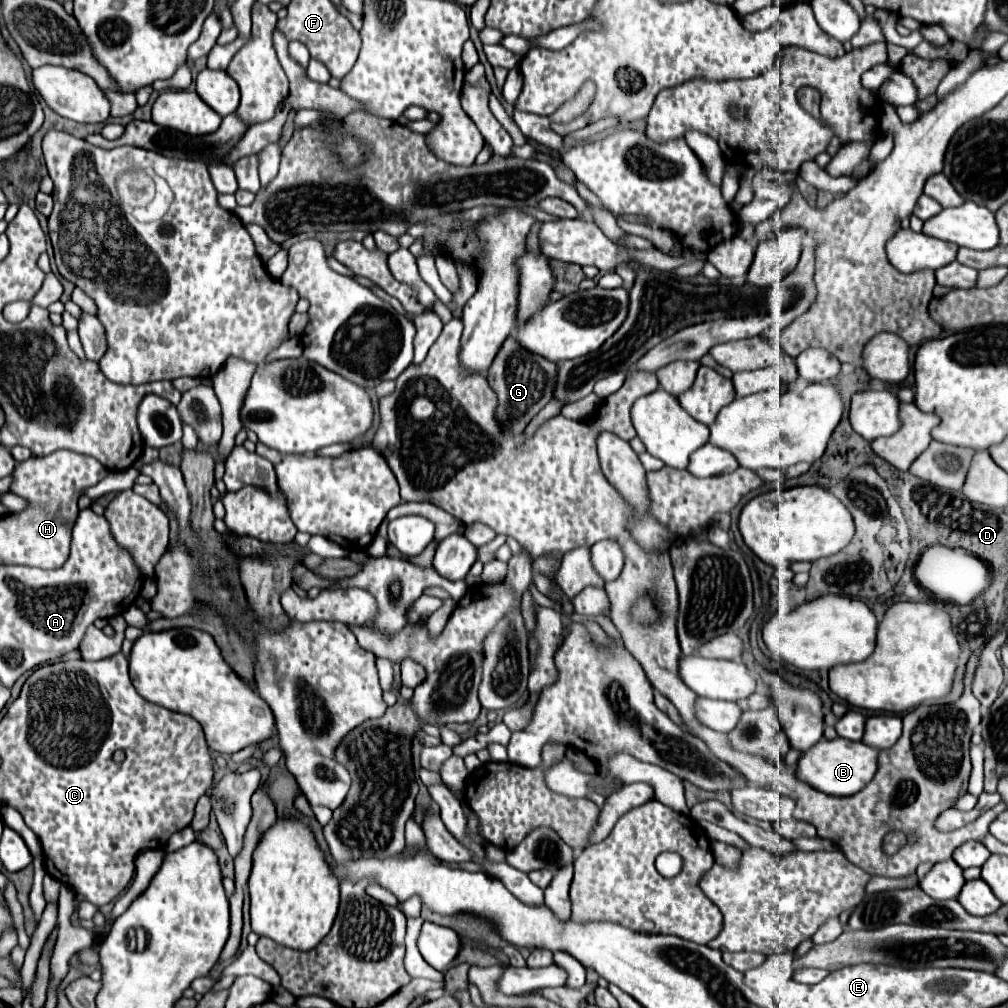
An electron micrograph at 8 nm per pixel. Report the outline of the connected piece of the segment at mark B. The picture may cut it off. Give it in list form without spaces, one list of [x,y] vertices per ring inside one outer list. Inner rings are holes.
[[[822,738],[818,744],[814,744],[808,752],[800,756],[796,766],[796,778],[820,792],[826,792],[832,796],[848,796],[862,790],[874,778],[874,772],[878,766],[876,756],[878,756],[878,750],[862,742],[852,742],[846,738],[834,738],[834,740]]]

